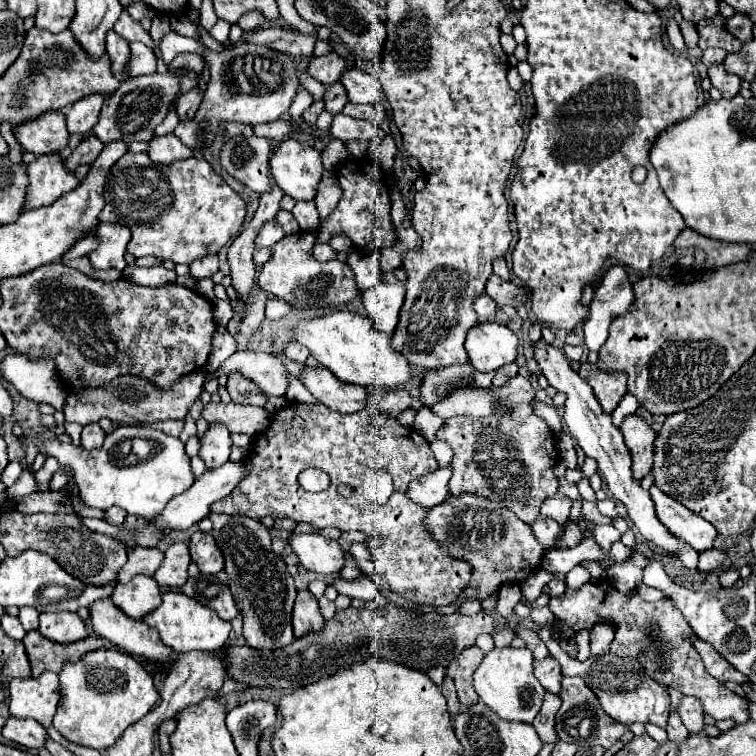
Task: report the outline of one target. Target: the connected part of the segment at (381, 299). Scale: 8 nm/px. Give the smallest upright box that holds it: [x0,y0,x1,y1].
[361,282,405,334]

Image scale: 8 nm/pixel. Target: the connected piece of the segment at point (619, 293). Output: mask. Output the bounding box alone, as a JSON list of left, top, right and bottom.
[585,266,633,352]

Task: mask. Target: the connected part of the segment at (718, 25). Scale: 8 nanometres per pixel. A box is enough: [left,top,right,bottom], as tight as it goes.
[697,14,741,54]

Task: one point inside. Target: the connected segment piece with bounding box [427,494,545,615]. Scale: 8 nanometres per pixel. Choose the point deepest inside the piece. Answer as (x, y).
(503, 549)

